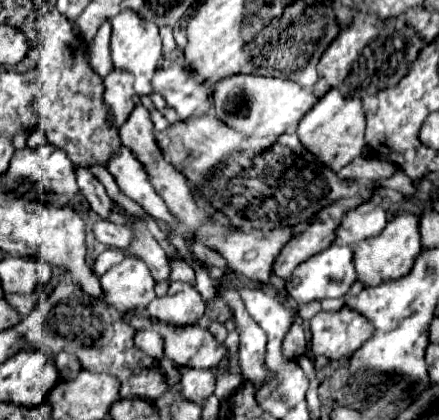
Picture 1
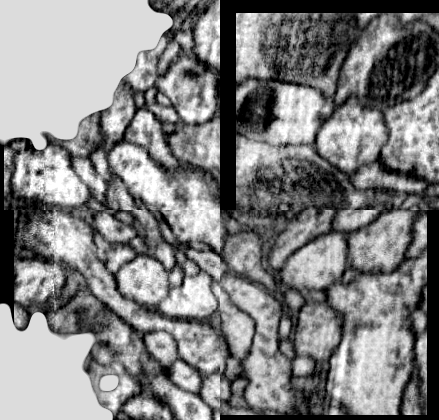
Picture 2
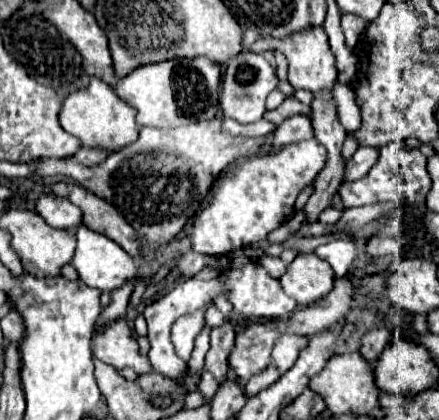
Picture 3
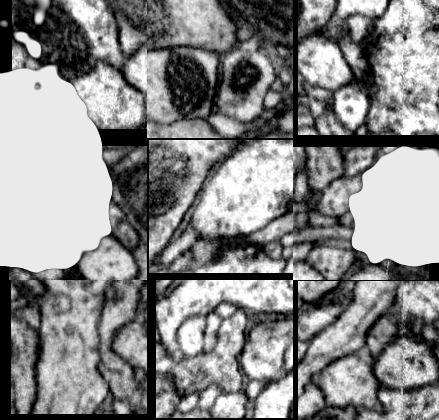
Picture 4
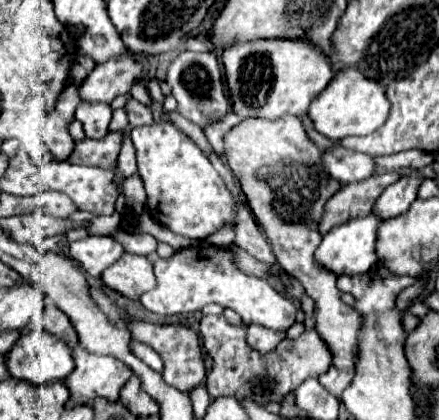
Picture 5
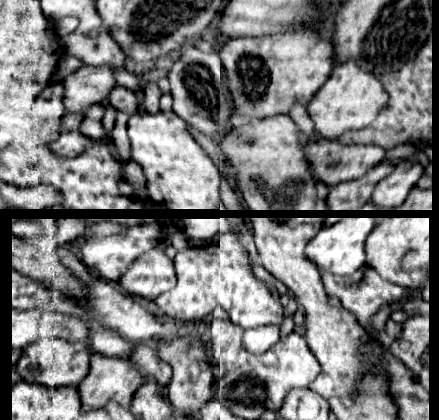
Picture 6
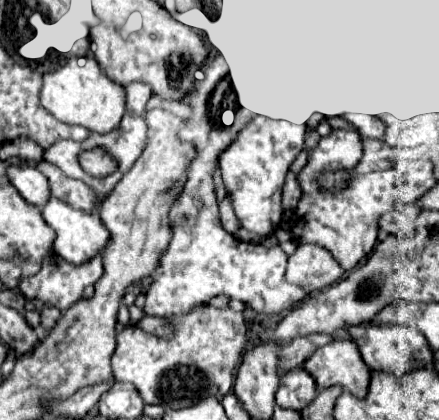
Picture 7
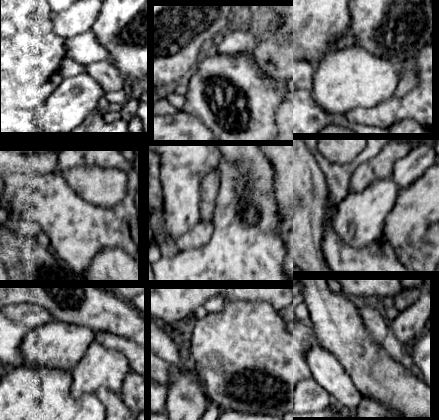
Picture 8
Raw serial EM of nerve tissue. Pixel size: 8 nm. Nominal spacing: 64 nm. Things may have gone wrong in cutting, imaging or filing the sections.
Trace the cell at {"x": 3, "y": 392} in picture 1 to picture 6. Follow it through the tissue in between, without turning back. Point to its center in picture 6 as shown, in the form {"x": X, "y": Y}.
{"x": 51, "y": 362}

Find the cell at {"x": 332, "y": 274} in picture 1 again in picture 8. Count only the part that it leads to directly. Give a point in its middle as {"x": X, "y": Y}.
{"x": 360, "y": 217}

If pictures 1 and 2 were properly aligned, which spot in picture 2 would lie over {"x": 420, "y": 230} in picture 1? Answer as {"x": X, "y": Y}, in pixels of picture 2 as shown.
{"x": 408, "y": 225}

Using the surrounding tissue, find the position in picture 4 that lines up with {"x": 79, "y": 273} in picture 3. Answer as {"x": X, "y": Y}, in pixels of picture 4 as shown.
{"x": 87, "y": 279}

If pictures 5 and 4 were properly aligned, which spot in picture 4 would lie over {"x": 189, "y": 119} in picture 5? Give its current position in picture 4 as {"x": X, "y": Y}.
{"x": 249, "y": 117}

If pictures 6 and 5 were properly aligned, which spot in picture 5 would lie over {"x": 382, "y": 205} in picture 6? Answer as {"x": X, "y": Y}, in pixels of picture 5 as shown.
{"x": 390, "y": 209}

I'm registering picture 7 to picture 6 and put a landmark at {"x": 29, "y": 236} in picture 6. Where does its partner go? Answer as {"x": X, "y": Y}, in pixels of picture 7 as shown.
{"x": 420, "y": 228}

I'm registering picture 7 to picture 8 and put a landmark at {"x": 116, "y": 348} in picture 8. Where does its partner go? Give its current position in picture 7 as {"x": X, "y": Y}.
{"x": 319, "y": 340}

